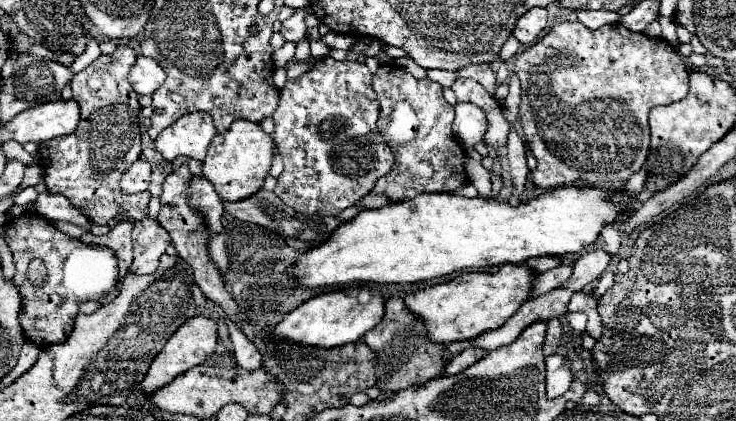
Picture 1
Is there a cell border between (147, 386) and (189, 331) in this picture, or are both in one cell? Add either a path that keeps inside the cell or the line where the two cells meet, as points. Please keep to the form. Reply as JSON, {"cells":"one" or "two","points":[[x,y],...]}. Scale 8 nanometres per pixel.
{"cells":"one","points":[[180,351]]}

